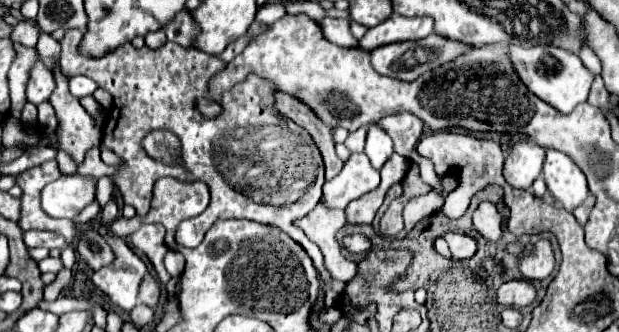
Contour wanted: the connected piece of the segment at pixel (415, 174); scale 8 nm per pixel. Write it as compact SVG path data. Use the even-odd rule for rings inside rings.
M412 161L410 165L410 171L406 173L406 177L402 179L402 187L404 187L404 201L416 197L416 195L424 195L430 191L430 185L426 185L420 177L420 169L418 169L418 163Z

